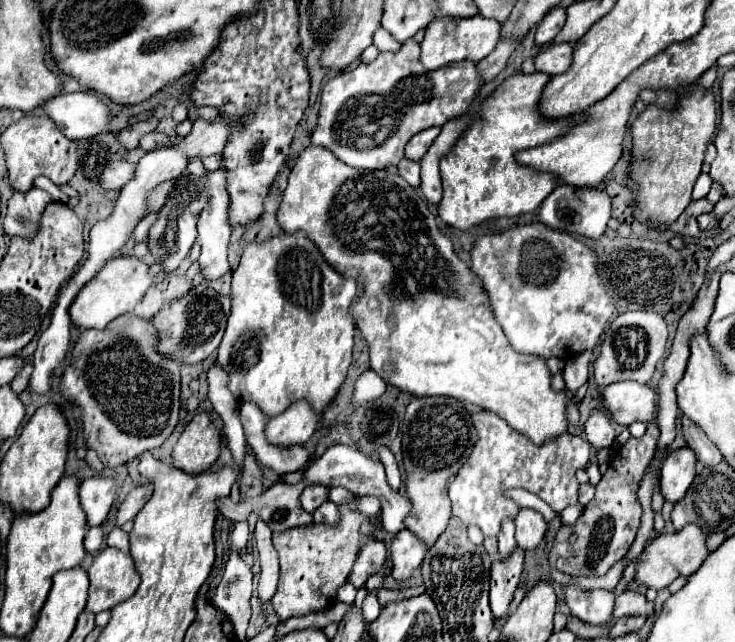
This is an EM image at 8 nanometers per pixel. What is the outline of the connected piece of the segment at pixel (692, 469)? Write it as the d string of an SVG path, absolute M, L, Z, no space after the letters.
M688 447L668 453L660 469L660 493L664 501L676 503L684 497L686 489L696 477L696 457Z

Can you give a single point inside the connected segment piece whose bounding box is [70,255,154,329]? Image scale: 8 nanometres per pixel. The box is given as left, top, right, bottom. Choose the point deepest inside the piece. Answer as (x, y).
(120, 287)

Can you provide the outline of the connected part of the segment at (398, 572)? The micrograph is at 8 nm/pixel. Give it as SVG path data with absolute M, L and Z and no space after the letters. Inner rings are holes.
M402 531L392 539L392 577L396 577L398 581L406 581L424 561L426 553L428 553L428 545L416 537L410 531Z

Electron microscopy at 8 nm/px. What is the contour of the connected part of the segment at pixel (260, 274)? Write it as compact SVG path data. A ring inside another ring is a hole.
M282 231L258 245L248 243L232 273L232 313L216 357L216 363L228 371L232 395L238 401L258 403L268 417L276 417L298 399L306 399L316 411L324 411L344 383L352 361L356 325L350 307L356 301L356 293L356 279L332 269L304 231Z

